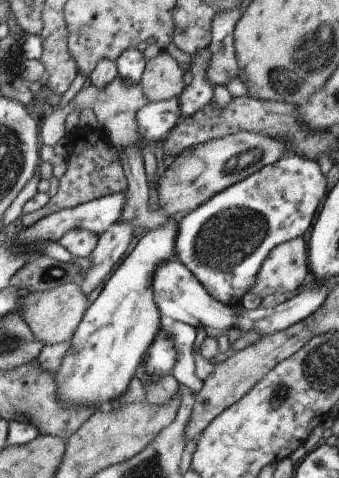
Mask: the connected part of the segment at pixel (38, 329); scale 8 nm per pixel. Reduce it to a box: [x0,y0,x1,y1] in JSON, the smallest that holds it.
[22,284,87,345]

